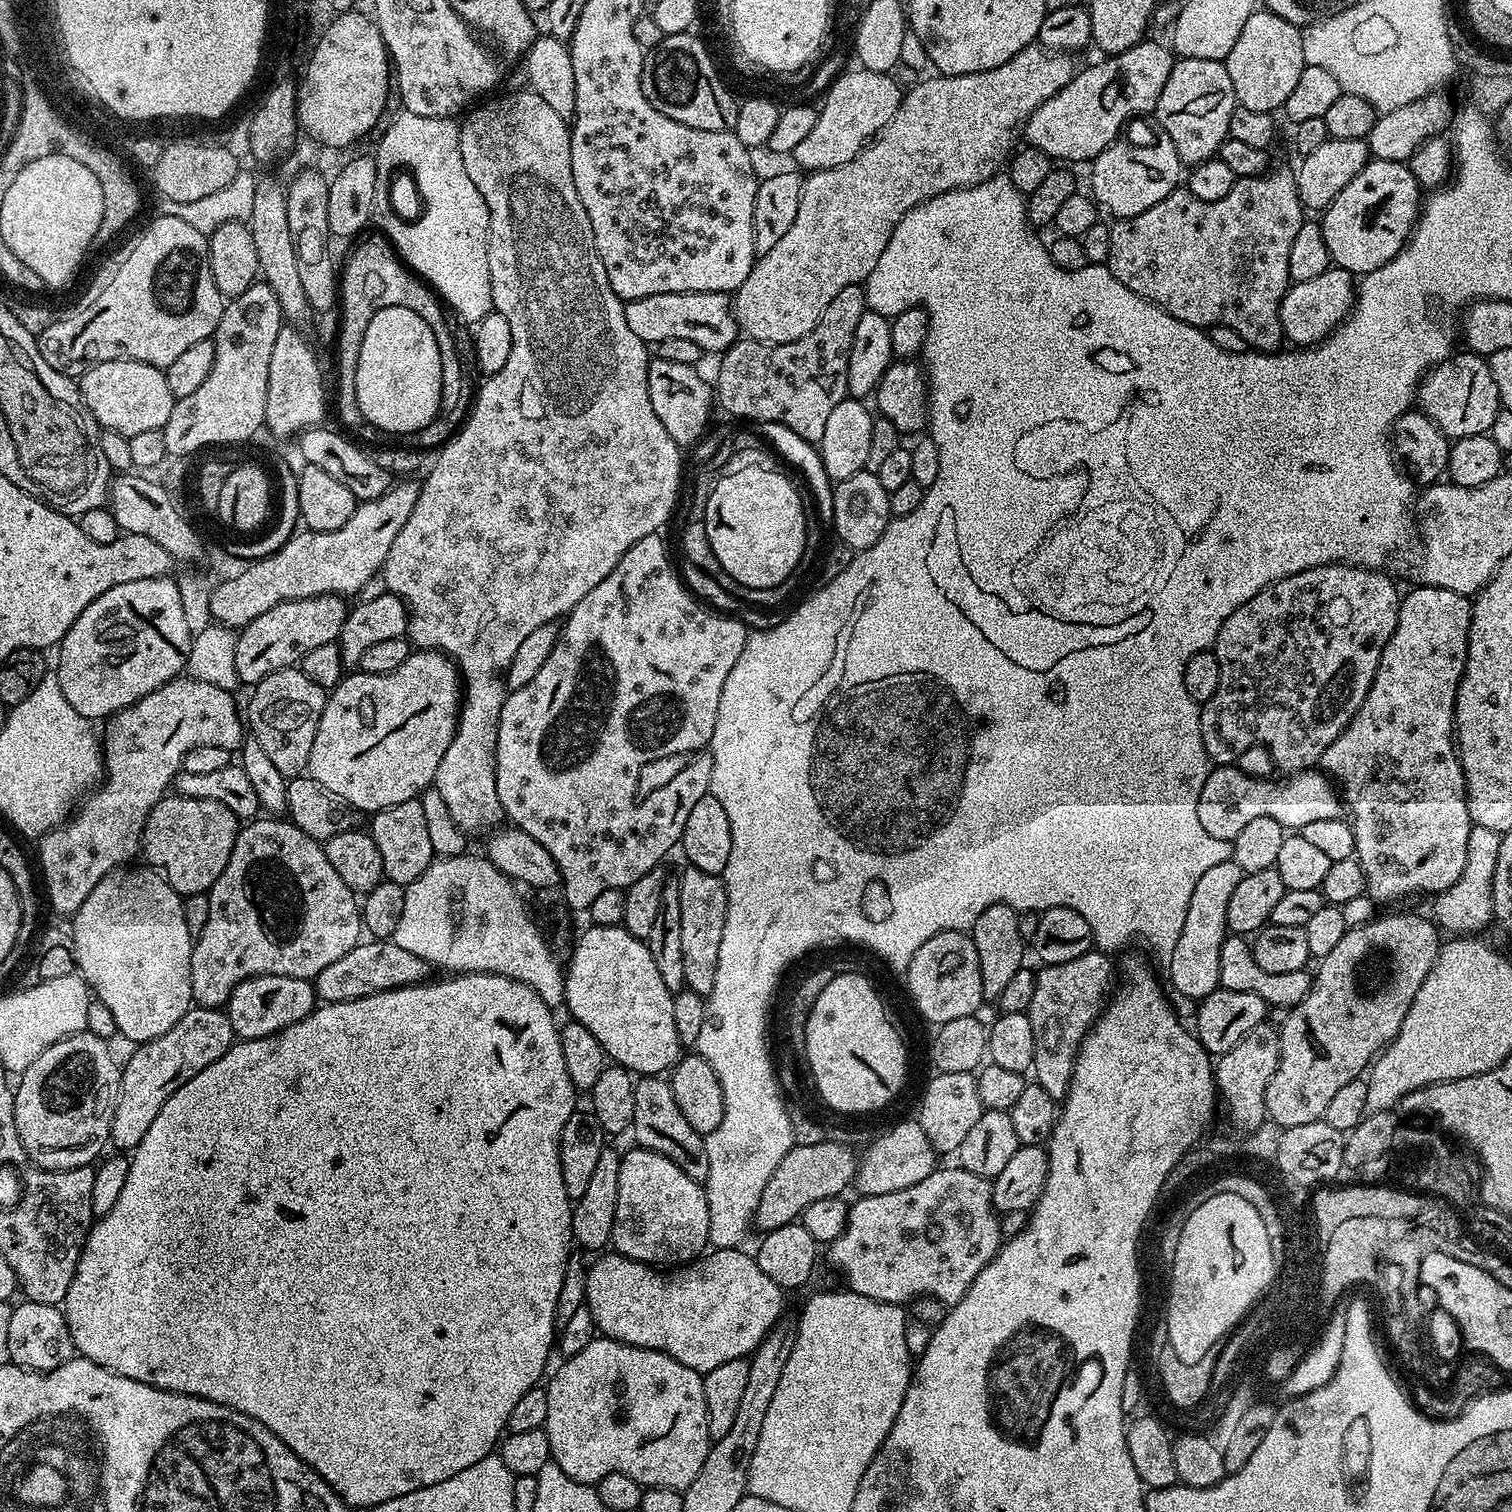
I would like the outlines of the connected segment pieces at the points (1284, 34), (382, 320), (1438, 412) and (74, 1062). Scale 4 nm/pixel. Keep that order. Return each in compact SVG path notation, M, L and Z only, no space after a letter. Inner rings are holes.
M1252 12L1250 18L1246 18L1246 26L1242 26L1242 34L1238 34L1238 42L1234 42L1234 50L1230 50L1224 65L1230 74L1230 82L1234 82L1234 94L1239 107L1275 113L1283 109L1286 98L1290 98L1306 67L1301 29L1286 22L1286 18L1278 18L1278 14L1273 12Z
M386 306L372 313L370 326L366 326L366 334L362 334L362 350L358 350L354 390L364 422L371 424L377 433L393 432L396 436L408 436L411 432L412 435L419 434L441 415L442 358L432 327L406 306Z
M1471 350L1463 351L1428 369L1416 389L1419 411L1425 412L1452 440L1491 433L1494 418L1501 410L1498 386L1494 386L1487 359Z
M85 1030L54 1042L50 1050L42 1050L27 1070L19 1073L20 1085L14 1088L14 1122L18 1138L22 1138L22 1146L35 1167L59 1172L67 1168L83 1168L91 1165L105 1151L104 1144L106 1148L110 1140L110 1126L114 1122L114 1110L118 1106L121 1070L118 1060L116 1064L115 1058L108 1053L108 1047L102 1038Z

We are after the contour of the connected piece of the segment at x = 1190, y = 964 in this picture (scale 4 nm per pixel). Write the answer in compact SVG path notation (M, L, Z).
M1198 890L1190 894L1190 906L1186 910L1186 922L1182 934L1178 934L1178 946L1166 965L1172 992L1185 996L1187 1000L1199 1002L1220 987L1220 955L1222 942L1230 935L1226 922L1226 905L1230 903L1230 891L1204 892Z

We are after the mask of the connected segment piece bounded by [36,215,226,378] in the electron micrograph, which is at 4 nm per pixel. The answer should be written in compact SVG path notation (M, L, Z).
M157 215L155 219L145 226L132 249L109 270L108 280L96 280L85 290L80 308L69 316L61 315L36 337L42 358L46 358L54 370L79 378L94 365L115 360L137 360L166 370L170 362L175 362L194 342L215 337L226 297L218 290L218 282L214 282L210 270L208 236L181 218Z

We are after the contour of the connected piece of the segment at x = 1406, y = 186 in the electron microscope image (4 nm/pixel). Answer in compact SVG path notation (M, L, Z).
M1390 159L1369 162L1323 209L1318 223L1326 238L1329 261L1353 274L1372 273L1407 244L1422 204L1422 187L1407 163Z

